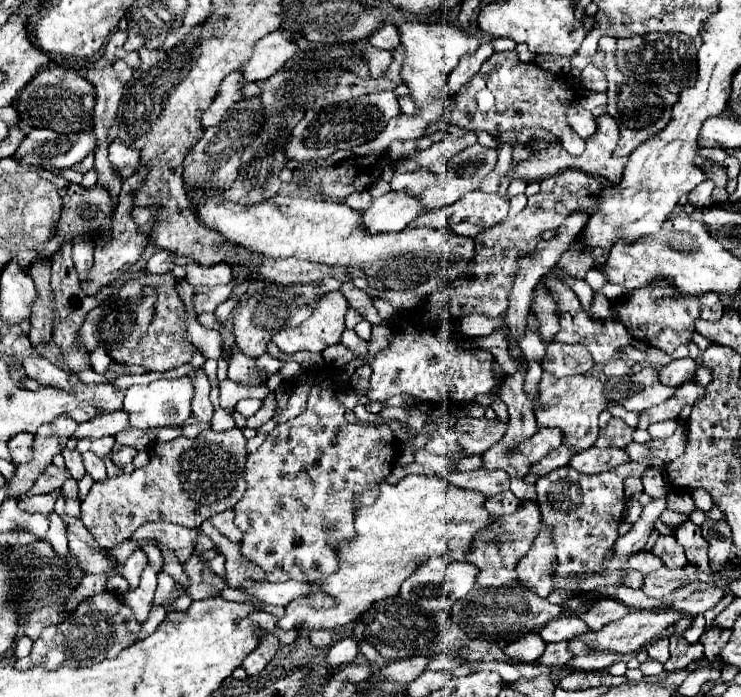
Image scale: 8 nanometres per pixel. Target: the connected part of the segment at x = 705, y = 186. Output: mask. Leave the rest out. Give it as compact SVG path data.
M704 180L702 184L698 184L690 194L688 194L688 202L712 202L710 198L710 190L714 190L714 182L712 180Z

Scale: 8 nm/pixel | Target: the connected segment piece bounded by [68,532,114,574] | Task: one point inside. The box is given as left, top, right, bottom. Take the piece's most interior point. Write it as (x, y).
(91, 560)

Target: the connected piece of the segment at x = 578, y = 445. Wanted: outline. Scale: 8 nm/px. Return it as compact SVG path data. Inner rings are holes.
M544 372L538 394L536 394L536 424L538 428L546 426L560 426L562 430L562 444L574 452L582 452L594 446L598 438L598 416L606 408L606 398L602 394L602 382L594 376L564 376L554 378Z

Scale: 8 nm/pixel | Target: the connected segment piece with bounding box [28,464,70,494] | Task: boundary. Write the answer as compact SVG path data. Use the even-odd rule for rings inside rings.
M50 464L38 476L38 480L34 482L34 486L30 488L28 494L48 494L48 492L54 492L54 490L58 490L64 484L64 480L68 476L70 476L70 472L66 468L56 468L54 464Z

